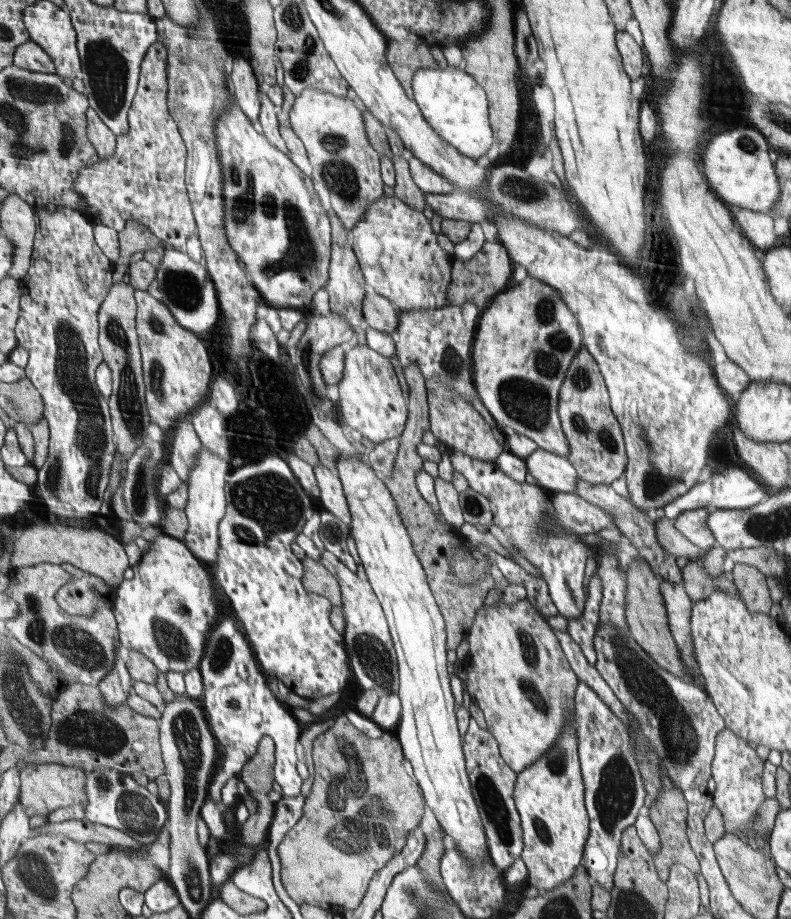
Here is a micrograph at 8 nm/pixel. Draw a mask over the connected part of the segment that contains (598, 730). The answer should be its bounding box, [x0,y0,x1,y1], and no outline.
[575,682,646,892]

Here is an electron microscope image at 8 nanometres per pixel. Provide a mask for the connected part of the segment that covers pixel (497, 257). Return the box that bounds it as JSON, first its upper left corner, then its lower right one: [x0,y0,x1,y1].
[447,239,512,311]

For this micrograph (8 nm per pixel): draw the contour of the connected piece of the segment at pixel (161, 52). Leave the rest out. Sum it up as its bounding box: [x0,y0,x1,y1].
[73,36,196,251]

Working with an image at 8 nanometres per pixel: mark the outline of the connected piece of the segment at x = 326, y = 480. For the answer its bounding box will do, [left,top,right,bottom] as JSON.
[313,464,351,526]

